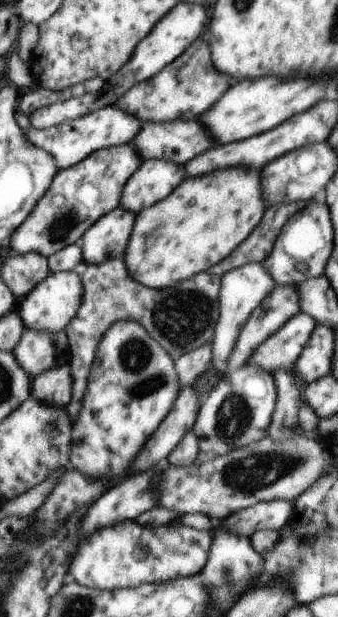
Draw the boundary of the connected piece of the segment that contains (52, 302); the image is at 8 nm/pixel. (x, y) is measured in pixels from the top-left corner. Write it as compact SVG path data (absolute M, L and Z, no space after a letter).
M79 269L69 272L51 272L27 297L19 300L16 310L23 319L24 326L48 333L64 331L82 305L84 288L80 274L81 270L79 271Z

